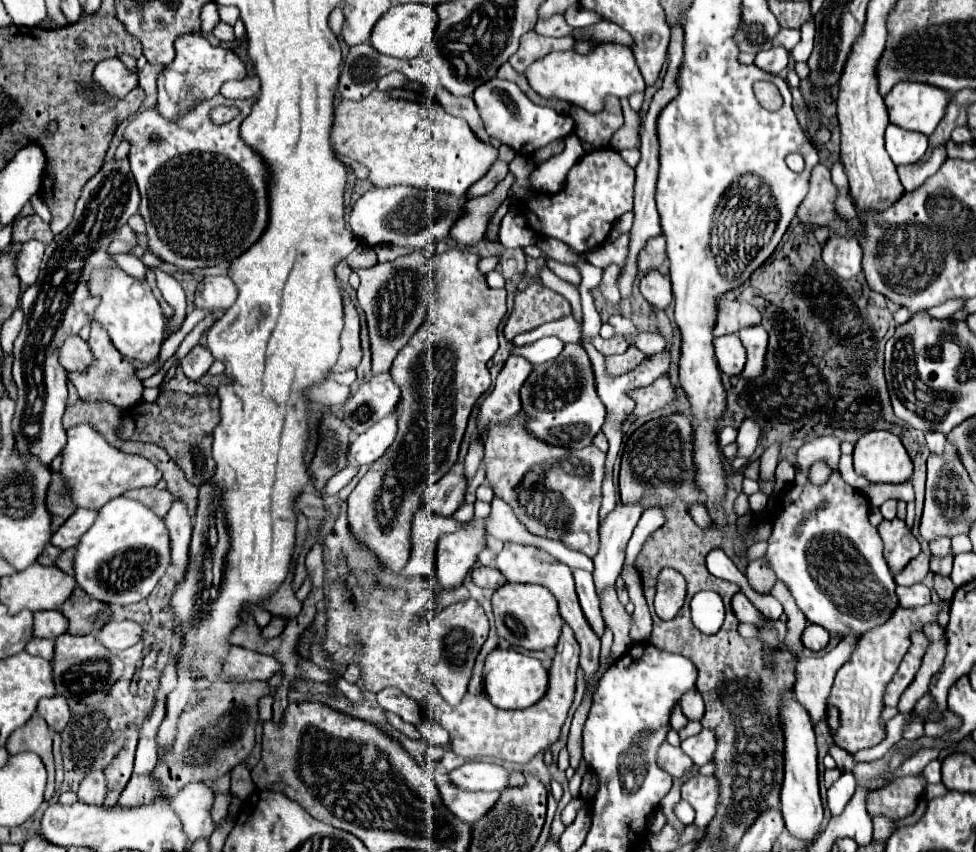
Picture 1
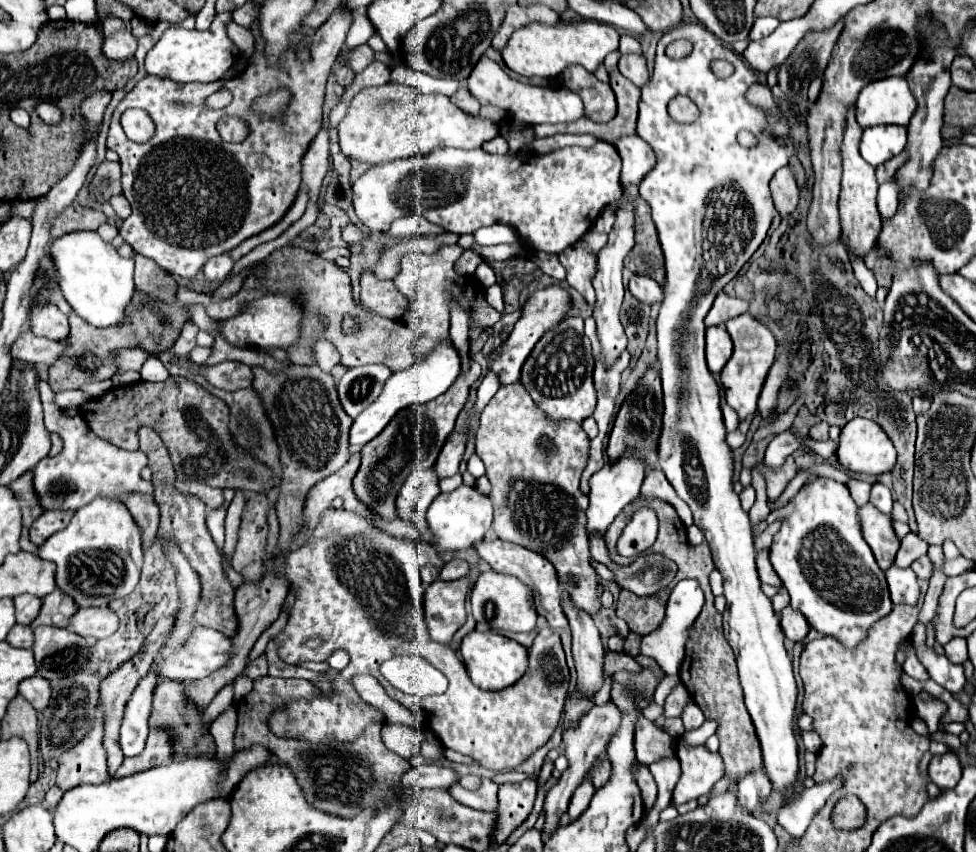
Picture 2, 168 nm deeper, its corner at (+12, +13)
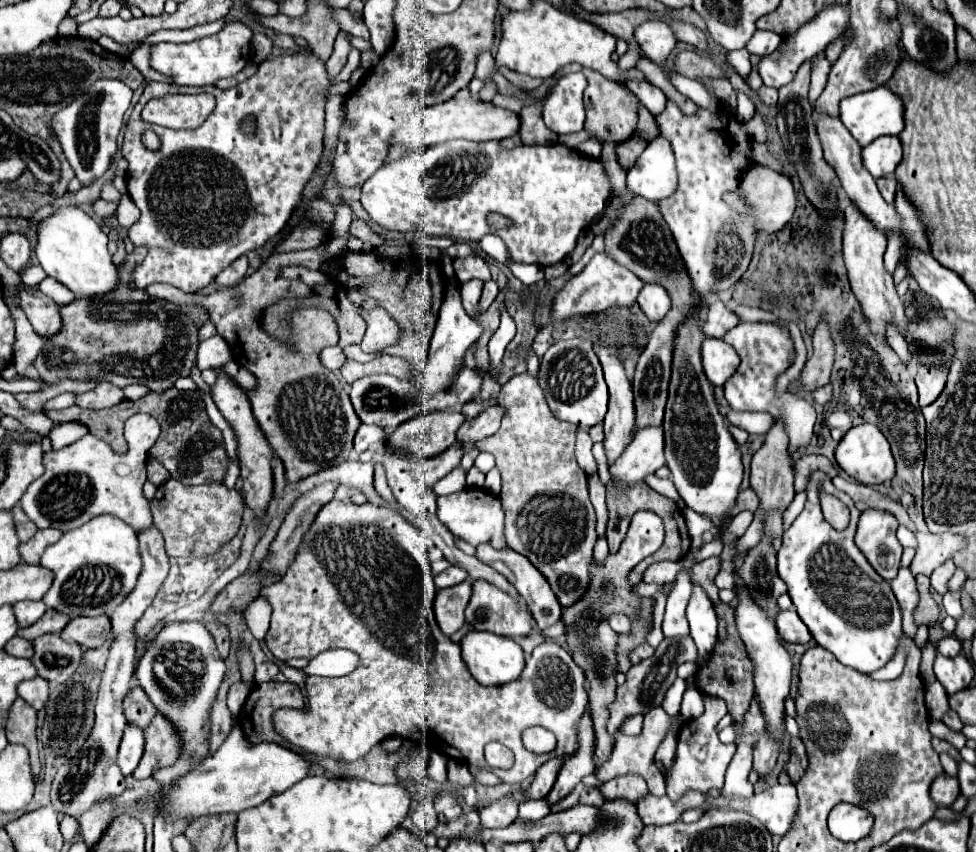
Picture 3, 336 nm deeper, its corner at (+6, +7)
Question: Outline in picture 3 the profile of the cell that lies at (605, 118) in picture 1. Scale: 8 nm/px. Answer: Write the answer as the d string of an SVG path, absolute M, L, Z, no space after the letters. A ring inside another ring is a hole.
M584 69L582 71L588 79L588 87L584 91L584 105L586 105L586 123L584 129L592 135L592 139L604 141L624 141L628 135L634 133L638 123L638 99L620 83L606 79L604 75Z

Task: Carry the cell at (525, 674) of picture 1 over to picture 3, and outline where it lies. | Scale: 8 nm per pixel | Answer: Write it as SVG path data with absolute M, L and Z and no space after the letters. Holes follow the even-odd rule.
M468 631L460 639L460 649L468 671L480 685L502 685L516 681L524 669L524 651L520 649L520 645L508 637L500 637L490 631Z

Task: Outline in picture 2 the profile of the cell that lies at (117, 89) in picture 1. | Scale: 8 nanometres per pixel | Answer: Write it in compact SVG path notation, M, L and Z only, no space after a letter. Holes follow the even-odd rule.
M122 31L110 39L104 39L102 55L110 61L128 61L136 53L136 37L128 31Z

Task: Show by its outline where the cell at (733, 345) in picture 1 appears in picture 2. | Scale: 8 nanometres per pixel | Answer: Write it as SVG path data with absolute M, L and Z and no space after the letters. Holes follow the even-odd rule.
M724 325L706 329L706 361L712 373L720 373L720 369L728 363L732 355L732 339Z

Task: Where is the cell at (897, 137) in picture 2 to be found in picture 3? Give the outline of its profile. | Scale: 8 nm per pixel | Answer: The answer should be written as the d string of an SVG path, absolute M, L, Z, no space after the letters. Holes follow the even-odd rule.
M878 137L862 149L862 165L874 177L888 177L902 159L902 145L898 137Z

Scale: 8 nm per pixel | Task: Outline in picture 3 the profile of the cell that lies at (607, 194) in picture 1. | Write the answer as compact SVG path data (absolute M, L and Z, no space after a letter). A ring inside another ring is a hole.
M444 141L410 151L400 159L382 165L362 185L362 205L370 219L386 229L398 233L422 231L430 237L452 237L478 243L484 235L496 233L508 247L512 263L548 267L560 263L574 249L582 229L586 229L604 209L610 197L610 181L598 159L586 157L566 145L520 145L514 149L500 149L500 141ZM488 213L502 213L514 221L510 229L494 229L488 225Z

